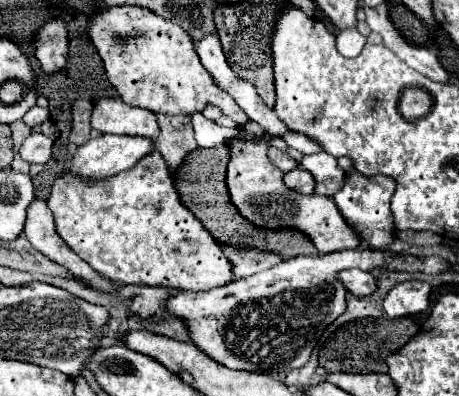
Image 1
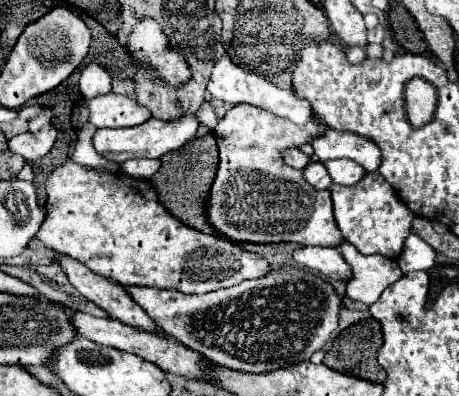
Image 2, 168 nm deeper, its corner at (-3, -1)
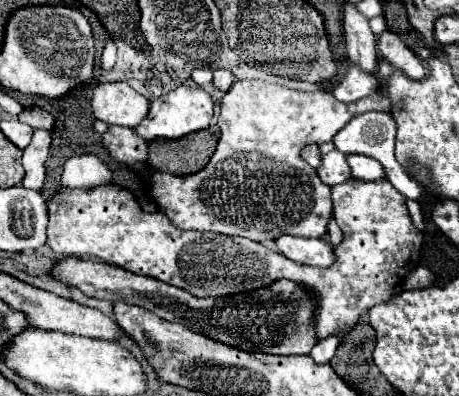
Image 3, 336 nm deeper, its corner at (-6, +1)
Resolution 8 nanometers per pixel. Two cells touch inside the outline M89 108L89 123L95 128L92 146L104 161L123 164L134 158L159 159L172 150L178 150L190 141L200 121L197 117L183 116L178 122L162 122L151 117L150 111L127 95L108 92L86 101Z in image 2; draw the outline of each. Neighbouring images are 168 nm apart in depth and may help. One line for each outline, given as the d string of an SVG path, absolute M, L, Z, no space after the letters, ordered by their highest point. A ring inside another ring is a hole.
M108 92L86 101L89 123L95 128L126 128L144 124L152 118L150 111L127 95Z
M183 116L178 122L162 122L159 119L150 118L144 124L126 128L100 128L92 135L92 146L104 161L114 162L116 165L123 164L134 158L159 159L172 150L178 150L190 141L200 121L197 117Z

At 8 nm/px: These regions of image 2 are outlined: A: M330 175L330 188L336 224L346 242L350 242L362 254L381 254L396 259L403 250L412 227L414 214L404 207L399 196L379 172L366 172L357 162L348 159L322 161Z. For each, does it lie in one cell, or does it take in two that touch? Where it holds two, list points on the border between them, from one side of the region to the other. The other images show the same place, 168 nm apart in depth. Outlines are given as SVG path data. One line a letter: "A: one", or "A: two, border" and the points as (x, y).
A: two, border (366, 172), (361, 179), (352, 185), (332, 185)

